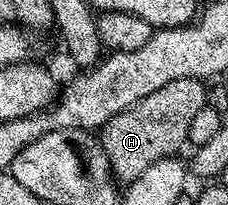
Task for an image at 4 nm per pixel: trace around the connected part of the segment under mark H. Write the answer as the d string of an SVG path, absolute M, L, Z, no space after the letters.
M201 79L170 80L170 84L150 92L150 96L138 100L138 104L118 112L118 116L111 118L98 134L113 175L121 183L130 184L142 176L150 164L179 155L179 150L189 145L190 123L204 110L207 101L208 90Z

